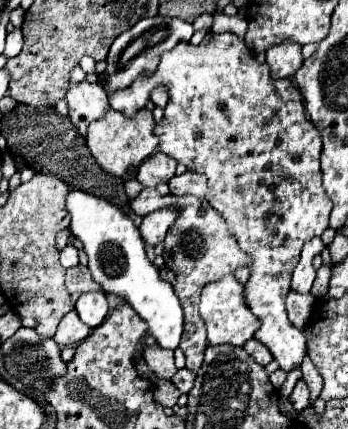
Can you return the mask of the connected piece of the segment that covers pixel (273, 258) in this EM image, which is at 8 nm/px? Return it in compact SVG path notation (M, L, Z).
M207 34L205 40L199 44L199 46L191 46L189 42L183 42L181 46L177 46L177 50L171 50L171 52L165 52L161 56L161 64L157 68L157 72L153 74L153 78L139 78L137 82L133 82L133 86L129 86L129 90L119 90L117 94L109 94L109 104L111 108L123 112L125 116L129 116L133 110L141 110L145 108L147 100L149 100L149 94L153 88L165 84L169 88L169 104L165 106L165 116L163 120L155 126L155 132L159 136L159 150L173 156L177 162L185 164L187 170L193 170L193 172L203 172L207 176L207 194L205 194L205 200L229 222L229 228L233 230L233 236L239 240L239 246L251 256L251 278L245 286L245 300L251 308L251 312L261 320L261 328L255 332L255 338L265 344L273 358L277 360L279 368L285 370L285 372L291 372L293 368L301 366L305 354L307 354L307 344L305 344L305 334L303 330L295 328L289 318L287 318L287 310L285 310L285 294L291 290L291 272L293 268L297 266L299 262L299 252L301 252L301 246L313 238L313 236L321 236L327 228L329 228L329 214L331 214L331 202L325 194L325 190L321 188L321 166L319 166L319 154L321 154L321 136L317 132L317 128L313 126L313 122L307 120L305 116L305 106L303 106L303 98L301 98L301 92L297 90L297 86L293 86L291 80L273 80L271 74L269 74L269 64L259 64L255 60L255 54L245 46L245 42L235 36L235 34Z

